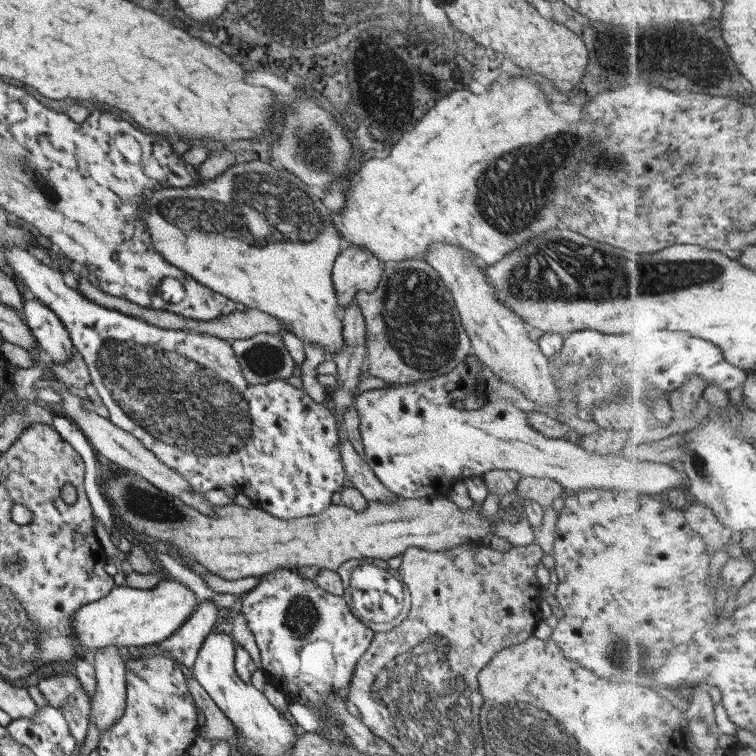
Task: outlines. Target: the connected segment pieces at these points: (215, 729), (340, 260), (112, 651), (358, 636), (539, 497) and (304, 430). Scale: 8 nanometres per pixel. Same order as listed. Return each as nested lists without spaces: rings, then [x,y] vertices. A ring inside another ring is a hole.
[[[185,671],[185,673],[185,682],[193,696],[194,702],[205,714],[205,738],[210,738],[210,741],[221,739],[232,747],[238,746],[236,728],[233,727],[231,720],[216,706],[214,700],[212,700],[210,695],[202,688],[202,685],[198,683],[189,672]]]
[[[345,245],[336,256],[331,276],[340,316],[346,306],[354,303],[353,296],[357,292],[375,290],[386,267],[387,264],[374,257],[366,246]]]
[[[104,647],[98,649],[94,656],[94,672],[97,685],[91,698],[91,721],[100,734],[114,726],[124,714],[126,706],[126,664],[120,656],[120,647]]]
[[[281,568],[264,574],[262,580],[239,603],[242,615],[260,650],[261,669],[266,682],[288,696],[293,704],[315,704],[323,710],[327,696],[338,694],[349,686],[355,665],[370,647],[375,632],[372,631],[347,605],[347,596],[332,595],[320,588],[315,580],[298,574],[297,568]]]
[[[522,476],[513,493],[518,495],[521,503],[524,503],[526,499],[530,499],[540,503],[543,508],[547,508],[552,506],[555,498],[564,495],[566,490],[556,480]]]
[[[7,246],[2,252],[8,262],[8,271],[11,276],[16,278],[15,280],[20,286],[28,289],[33,297],[46,305],[46,308],[54,311],[66,327],[74,350],[78,350],[86,361],[91,383],[96,387],[98,395],[108,409],[110,422],[140,440],[148,450],[155,454],[160,462],[181,474],[182,478],[185,478],[194,490],[204,493],[212,490],[212,488],[223,489],[225,486],[232,486],[232,488],[236,488],[239,492],[248,496],[258,508],[284,520],[314,516],[331,507],[332,494],[347,483],[347,476],[341,459],[339,430],[332,410],[329,410],[325,405],[314,402],[302,388],[299,389],[286,383],[286,379],[271,380],[266,384],[248,384],[242,374],[242,365],[237,361],[237,356],[234,354],[234,349],[229,341],[205,333],[158,328],[149,325],[142,319],[128,316],[126,313],[104,308],[88,300],[78,290],[66,285],[62,279],[62,272],[36,259],[33,252],[20,249],[19,246]]]

